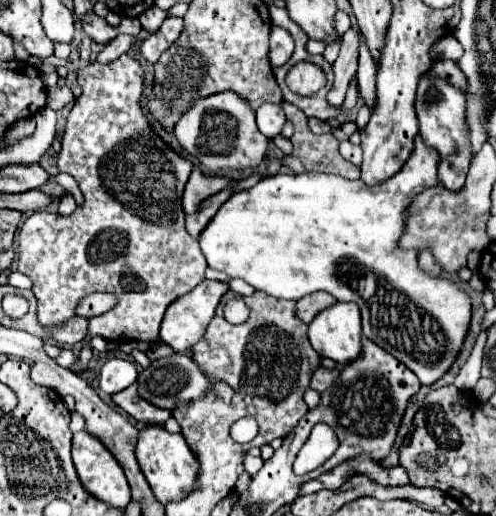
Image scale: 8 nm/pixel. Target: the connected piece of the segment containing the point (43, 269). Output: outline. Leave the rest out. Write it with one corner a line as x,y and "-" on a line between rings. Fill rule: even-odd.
122,54
118,60
110,62
110,64
100,64
100,62
94,62
94,64
88,64
86,68
78,70
78,84
82,88
82,96
76,100
74,108
70,110
68,114
68,124
66,124
66,134
64,134
64,140
62,140
62,148
60,152
56,154
56,164
58,164
58,170
60,172
66,172
70,176
74,176
76,182
80,182
80,190
84,194
84,202
82,206
78,206
70,216
60,216
47,211
34,212
26,218
26,222
22,224
20,228
20,234
18,234
18,272
26,274
30,280
32,280
32,292
38,300
38,320
44,328
60,328
64,326
64,322
68,322
70,318
76,316
76,308
80,304
82,298
90,296
90,294
96,294
96,292
110,292
116,296
116,306
110,308
106,314
102,316
94,316
88,320
88,332
82,340
82,350
80,350
80,362
76,366
76,370
84,370
86,364
90,362
92,358
92,338
94,336
100,336
104,340
110,340
110,342
130,342
130,340
144,340
144,342
150,342
158,336
158,330
160,330
160,322
162,322
162,316
164,316
164,310
166,306
178,298
180,294
186,294
188,290
192,290
194,286
198,286
202,280
204,280
204,270
207,268
206,258
202,256
200,252
200,246
198,246
198,240
192,238
184,226
184,210
182,210
182,192
184,192
184,186
188,182
188,176
192,172
192,162
186,160
184,156
180,156
174,148
170,148
150,126
142,106
140,106
140,98
144,94
144,68
138,60
134,60
132,56
128,54

